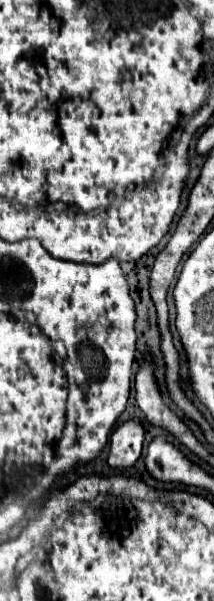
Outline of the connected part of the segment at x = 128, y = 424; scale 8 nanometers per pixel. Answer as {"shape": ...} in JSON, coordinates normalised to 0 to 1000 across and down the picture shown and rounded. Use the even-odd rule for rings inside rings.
{"shape":[[[607,694],[561,704],[514,727],[514,754],[505,770],[542,780],[598,780],[654,760],[673,737],[673,710],[645,694]]]}

